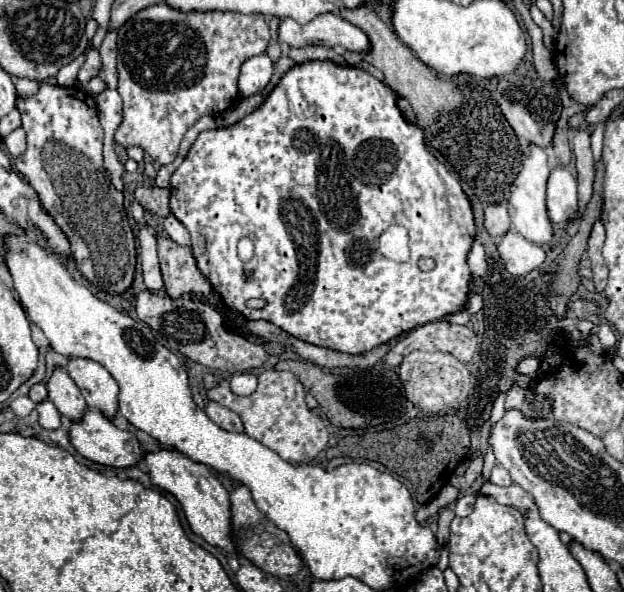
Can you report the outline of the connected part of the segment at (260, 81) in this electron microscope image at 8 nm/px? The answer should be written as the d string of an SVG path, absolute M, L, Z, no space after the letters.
M260 54L260 56L246 60L242 64L240 78L238 78L240 96L248 98L252 94L260 94L266 88L268 80L272 76L272 70L274 70L274 64L266 54Z

